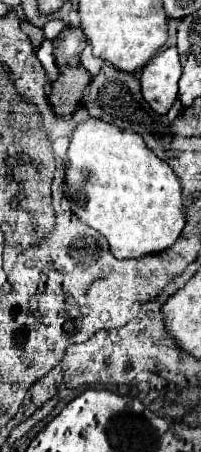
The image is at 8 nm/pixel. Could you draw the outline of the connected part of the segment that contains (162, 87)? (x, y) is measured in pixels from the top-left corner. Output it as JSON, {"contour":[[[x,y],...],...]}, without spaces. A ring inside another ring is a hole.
{"contour":[[[171,46],[159,52],[143,70],[141,70],[141,92],[147,104],[159,112],[167,114],[177,98],[177,82],[181,78],[181,60],[177,48]]]}

